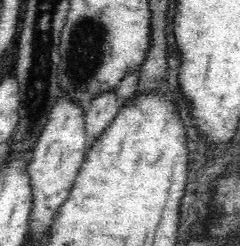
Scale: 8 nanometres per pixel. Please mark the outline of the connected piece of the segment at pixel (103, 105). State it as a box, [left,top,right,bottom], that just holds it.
[84,94,118,147]

